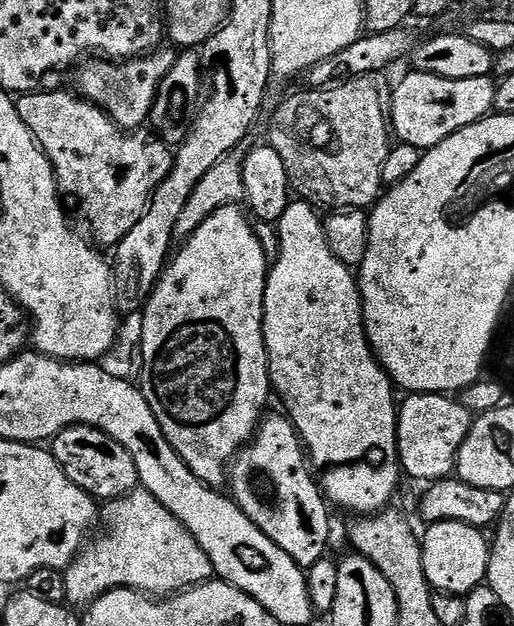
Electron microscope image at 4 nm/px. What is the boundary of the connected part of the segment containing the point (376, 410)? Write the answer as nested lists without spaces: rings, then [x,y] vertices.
[[[303,199],[289,200],[286,211],[278,222],[278,236],[280,239],[280,254],[276,261],[271,262],[268,270],[268,282],[264,292],[264,342],[268,352],[268,380],[271,388],[280,396],[280,401],[284,404],[283,412],[286,414],[292,426],[300,434],[300,440],[307,456],[310,458],[311,468],[318,478],[318,484],[327,500],[333,506],[345,509],[352,515],[375,515],[383,513],[389,508],[392,496],[396,493],[396,488],[400,485],[402,470],[400,468],[400,452],[396,442],[396,419],[398,416],[398,397],[395,397],[392,378],[389,377],[385,369],[380,366],[379,361],[372,353],[372,348],[368,342],[368,336],[364,330],[364,308],[360,299],[360,282],[357,274],[353,272],[349,265],[342,263],[334,255],[328,246],[328,240],[324,235],[324,221],[319,217],[317,210]]]

